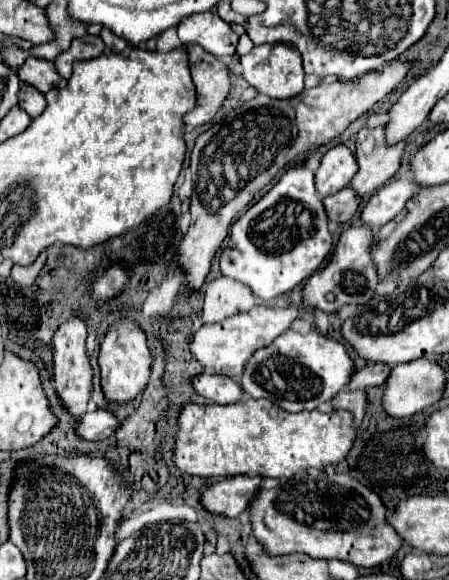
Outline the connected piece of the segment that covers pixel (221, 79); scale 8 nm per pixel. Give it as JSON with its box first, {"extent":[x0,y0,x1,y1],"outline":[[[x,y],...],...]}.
{"extent":[183,46,231,128],"outline":[[[189,46],[187,54],[197,92],[197,106],[183,116],[183,124],[195,128],[207,124],[215,116],[231,90],[231,80],[227,66],[201,46]]]}

